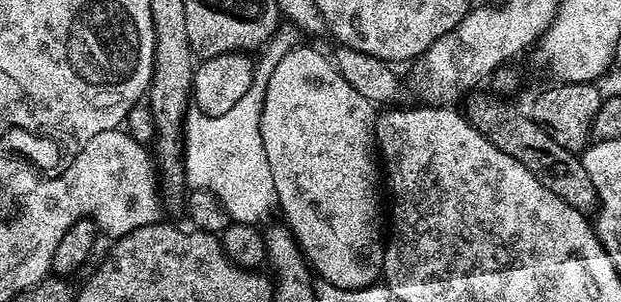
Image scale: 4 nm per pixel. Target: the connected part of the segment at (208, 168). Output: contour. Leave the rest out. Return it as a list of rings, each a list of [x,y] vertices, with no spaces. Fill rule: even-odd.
[[[279,28],[278,32],[266,42],[261,50],[263,61],[257,62],[252,87],[248,87],[244,99],[240,99],[240,103],[236,103],[231,109],[224,111],[222,115],[208,115],[201,113],[197,107],[191,108],[182,123],[182,161],[185,184],[191,185],[194,191],[210,192],[222,204],[231,222],[257,226],[269,215],[270,208],[272,210],[275,208],[276,198],[274,196],[274,184],[272,183],[272,171],[268,167],[268,157],[264,155],[262,136],[260,135],[260,111],[262,110],[262,100],[266,94],[267,77],[276,67],[276,63],[280,59],[284,59],[284,55],[288,55],[288,51],[296,48],[299,41],[300,33],[297,28]]]

